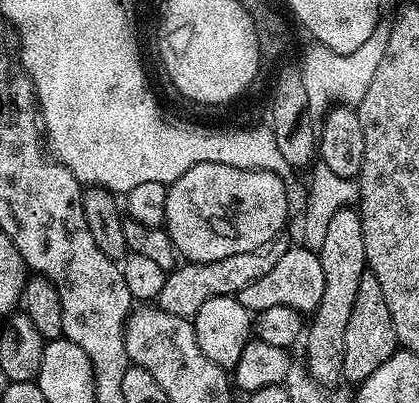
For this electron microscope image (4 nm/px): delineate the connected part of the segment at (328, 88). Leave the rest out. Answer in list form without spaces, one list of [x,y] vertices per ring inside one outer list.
[[[376,27],[373,36],[369,36],[354,52],[335,53],[327,46],[312,45],[301,65],[301,73],[306,84],[307,110],[310,115],[321,116],[332,105],[357,106],[369,90],[377,67],[384,56],[385,44],[388,42],[389,28]]]

